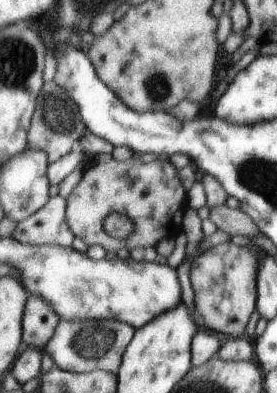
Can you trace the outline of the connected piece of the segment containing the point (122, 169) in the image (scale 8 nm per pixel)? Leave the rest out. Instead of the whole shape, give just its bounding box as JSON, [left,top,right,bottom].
[66,155,187,253]

